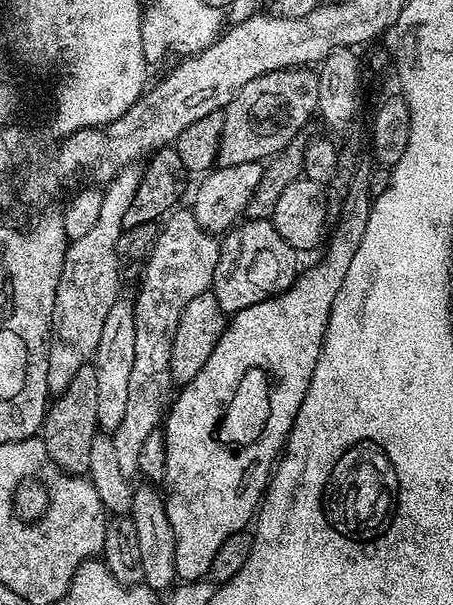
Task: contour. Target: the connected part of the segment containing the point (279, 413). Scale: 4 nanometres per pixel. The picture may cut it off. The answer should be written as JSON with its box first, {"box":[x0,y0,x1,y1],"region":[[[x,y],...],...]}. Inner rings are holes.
{"box":[163,161,375,580],"region":[[[361,161],[357,164],[347,189],[343,213],[328,236],[325,256],[314,267],[306,271],[304,268],[282,295],[259,301],[259,305],[251,305],[234,313],[226,322],[225,331],[219,337],[215,349],[211,349],[207,365],[203,365],[192,381],[176,392],[167,408],[163,420],[166,445],[163,494],[167,521],[175,533],[178,580],[204,580],[209,575],[220,545],[236,531],[246,530],[250,526],[261,496],[265,494],[269,476],[275,470],[285,441],[289,438],[289,430],[299,413],[299,405],[303,405],[307,385],[311,385],[311,377],[315,373],[327,333],[331,305],[335,305],[343,277],[347,277],[347,269],[351,266],[351,257],[355,257],[355,249],[359,249],[359,241],[363,241],[363,233],[367,229],[374,201],[368,192],[368,179],[375,170],[374,164],[369,163]]]}

